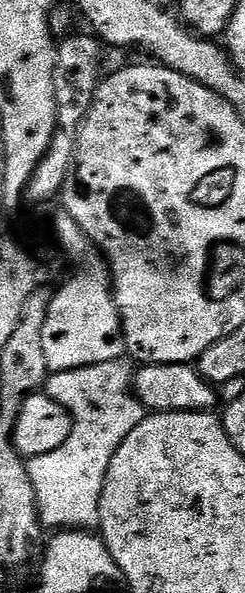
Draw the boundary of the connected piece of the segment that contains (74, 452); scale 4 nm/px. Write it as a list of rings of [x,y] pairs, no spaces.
[[[114,359],[99,365],[85,365],[81,369],[56,371],[45,384],[45,394],[70,413],[71,432],[61,449],[53,449],[53,453],[44,455],[33,455],[26,460],[29,481],[33,481],[39,522],[44,528],[76,531],[98,528],[101,489],[109,461],[113,461],[113,453],[117,453],[121,441],[125,441],[125,437],[129,437],[129,433],[133,433],[133,429],[137,429],[137,425],[141,425],[145,418],[144,405],[133,390],[132,368],[127,368],[125,364],[123,359]]]

